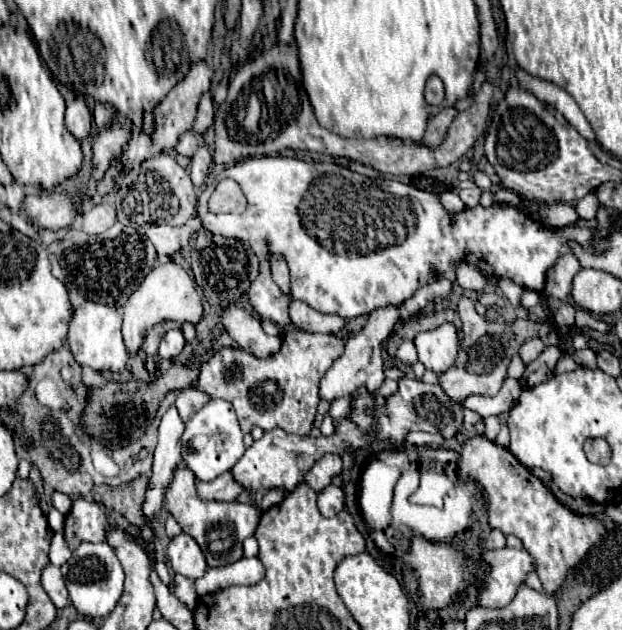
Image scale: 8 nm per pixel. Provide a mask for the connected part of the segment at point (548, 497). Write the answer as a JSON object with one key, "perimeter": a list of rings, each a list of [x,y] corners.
{"perimeter":[[[479,435],[465,441],[459,461],[459,475],[475,479],[487,493],[489,527],[499,529],[503,535],[515,535],[523,541],[535,561],[535,571],[547,595],[553,595],[563,585],[567,573],[605,533],[605,527],[595,517],[579,517],[563,507],[509,449]]]}

